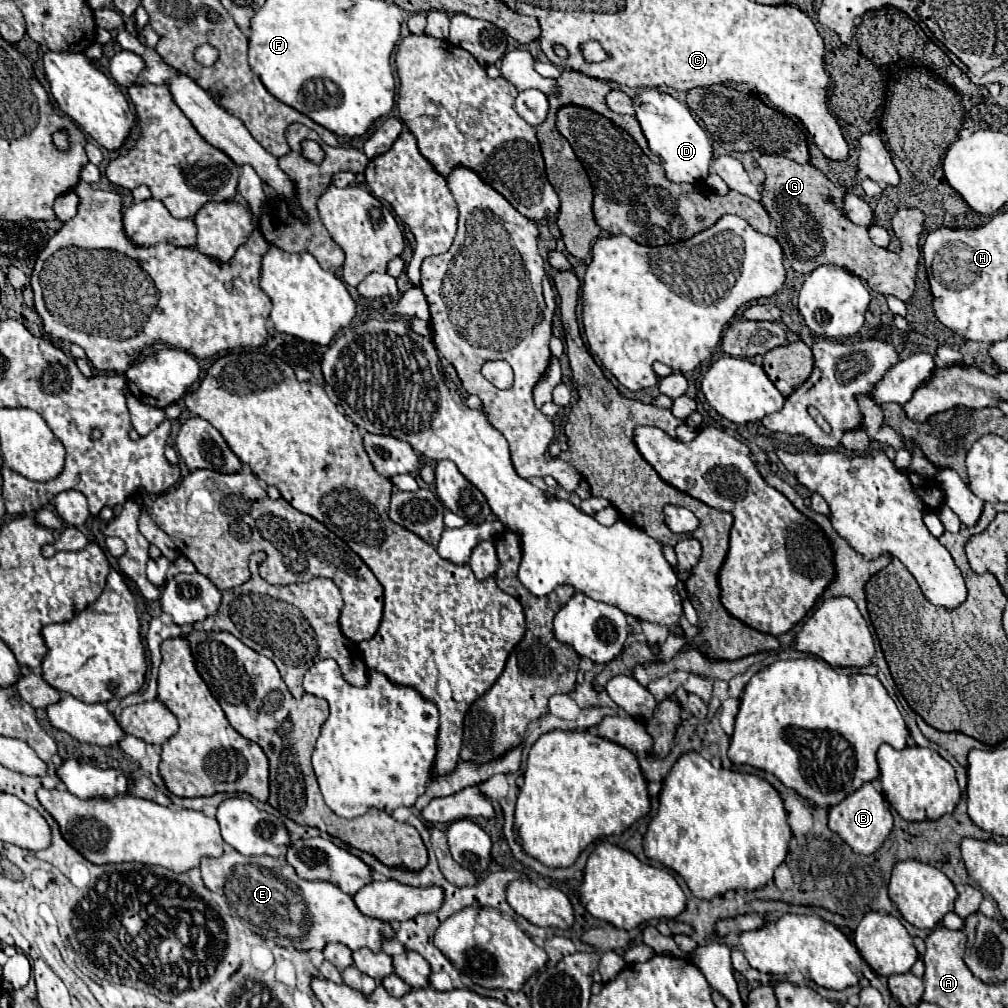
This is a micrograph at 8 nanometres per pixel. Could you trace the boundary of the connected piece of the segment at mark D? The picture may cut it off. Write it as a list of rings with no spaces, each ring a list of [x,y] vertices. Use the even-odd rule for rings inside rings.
[[[641,89],[631,97],[631,101],[635,119],[641,125],[649,149],[661,159],[667,177],[675,183],[703,183],[709,175],[713,147],[709,143],[709,133],[695,121],[691,109],[685,103],[679,103],[669,93],[661,93],[657,89]]]

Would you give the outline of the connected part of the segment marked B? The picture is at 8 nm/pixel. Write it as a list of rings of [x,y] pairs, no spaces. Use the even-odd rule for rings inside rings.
[[[865,783],[855,793],[847,795],[839,805],[829,809],[829,829],[837,833],[855,853],[871,855],[889,837],[893,829],[893,817],[889,813],[889,805],[885,797],[879,791],[875,791],[871,783]]]

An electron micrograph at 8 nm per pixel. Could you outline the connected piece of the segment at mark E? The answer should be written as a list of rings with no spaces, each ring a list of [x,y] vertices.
[[[225,847],[225,853],[221,857],[203,857],[201,859],[201,879],[205,887],[213,893],[219,893],[227,899],[227,905],[231,909],[231,915],[239,919],[247,929],[259,933],[263,939],[271,939],[279,947],[289,947],[289,943],[295,949],[323,949],[327,943],[343,943],[351,951],[369,947],[381,951],[381,941],[391,937],[393,929],[389,923],[383,923],[379,919],[363,917],[359,909],[355,909],[355,903],[351,901],[351,895],[343,893],[337,885],[331,885],[327,881],[305,881],[299,879],[297,873],[281,859],[275,857],[243,857],[241,853],[235,853],[235,849]]]

